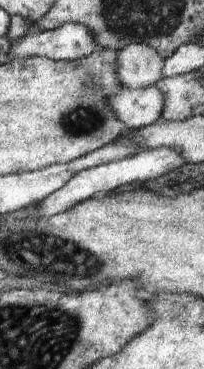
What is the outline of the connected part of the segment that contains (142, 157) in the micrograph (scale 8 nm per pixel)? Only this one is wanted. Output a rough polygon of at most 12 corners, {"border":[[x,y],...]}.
{"border":[[177,148],[82,170],[34,205],[39,216],[67,212],[125,184],[159,178],[185,160]]}

